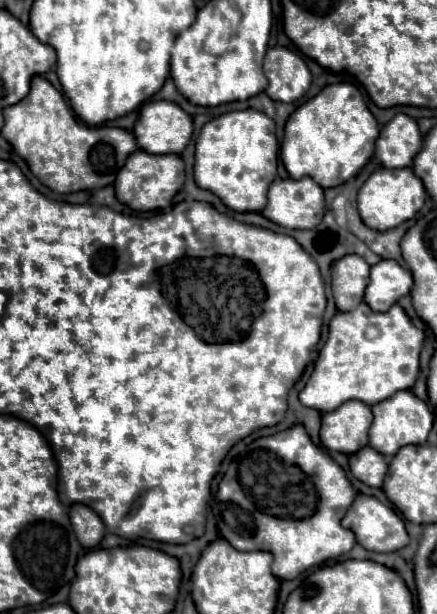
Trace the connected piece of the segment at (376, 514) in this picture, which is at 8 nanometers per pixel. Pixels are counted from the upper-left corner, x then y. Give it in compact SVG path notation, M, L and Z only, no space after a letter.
M360 494L342 518L342 526L352 530L358 544L372 552L396 552L408 544L402 518L372 496Z

